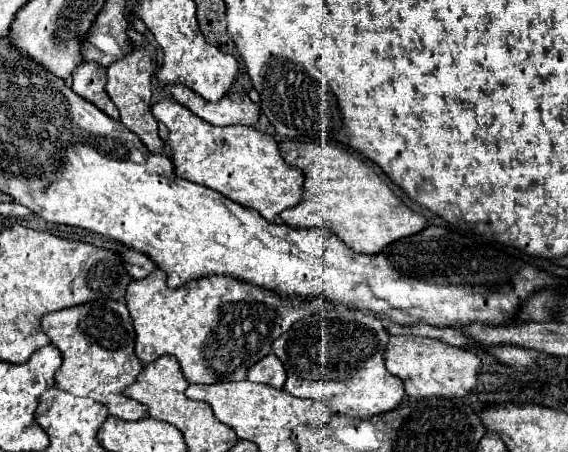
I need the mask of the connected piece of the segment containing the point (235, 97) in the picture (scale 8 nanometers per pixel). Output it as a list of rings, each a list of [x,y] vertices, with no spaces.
[[[182,84],[164,86],[164,90],[176,102],[180,102],[196,116],[214,126],[230,126],[230,124],[254,126],[258,120],[258,106],[246,94],[226,94],[220,102],[208,102]]]

